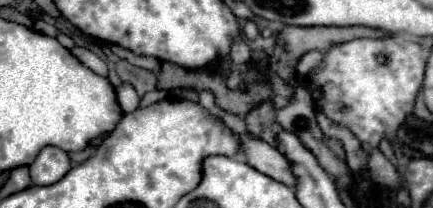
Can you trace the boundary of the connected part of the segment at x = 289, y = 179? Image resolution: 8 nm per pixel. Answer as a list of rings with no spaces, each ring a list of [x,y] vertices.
[[[245,138],[241,140],[245,162],[251,164],[255,170],[271,176],[273,180],[295,188],[297,176],[291,172],[291,162],[273,146],[269,146],[263,140]]]

